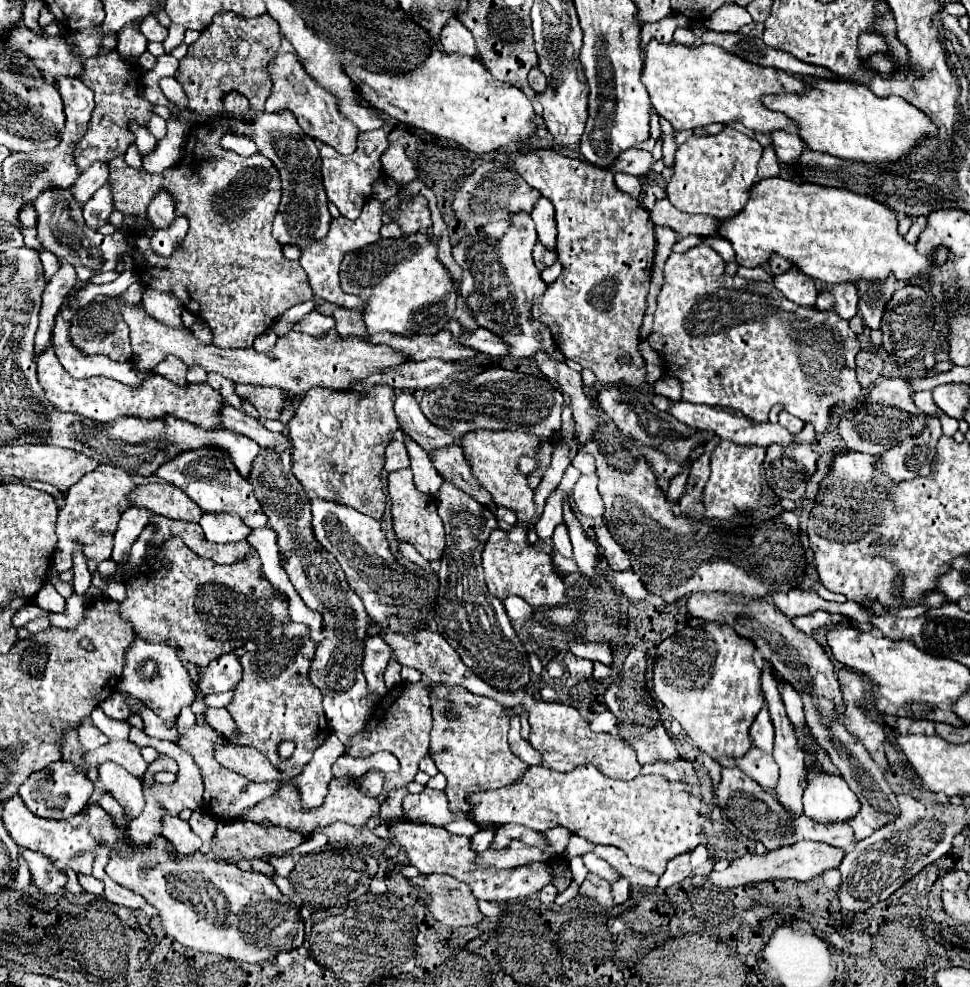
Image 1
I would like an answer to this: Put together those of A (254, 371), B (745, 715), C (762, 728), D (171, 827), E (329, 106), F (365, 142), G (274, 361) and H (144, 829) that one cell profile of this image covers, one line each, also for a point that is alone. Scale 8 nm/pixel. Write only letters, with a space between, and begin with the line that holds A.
A G
B
C
D
E
F
H

